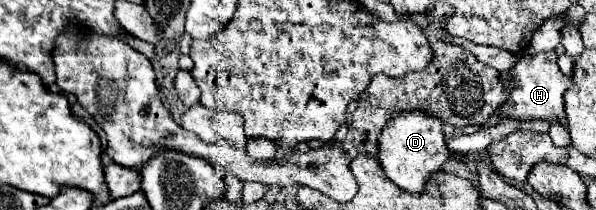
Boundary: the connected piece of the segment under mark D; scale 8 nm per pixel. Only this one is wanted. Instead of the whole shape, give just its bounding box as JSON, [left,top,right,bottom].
[378,109,454,193]

